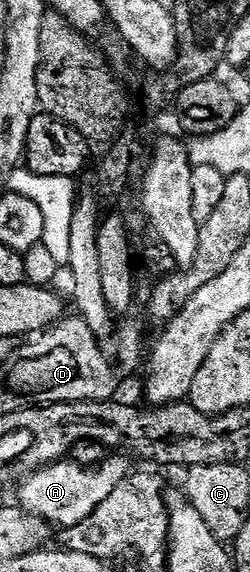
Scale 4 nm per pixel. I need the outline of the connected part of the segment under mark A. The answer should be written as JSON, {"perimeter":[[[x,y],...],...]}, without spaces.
{"perimeter":[[[120,456],[110,457],[91,467],[75,464],[71,460],[61,460],[49,466],[40,467],[18,484],[21,484],[18,488],[19,507],[29,517],[42,518],[62,526],[61,528],[78,525],[91,516],[96,507],[106,500],[119,482],[128,475],[128,468],[124,462],[126,460]]]}

